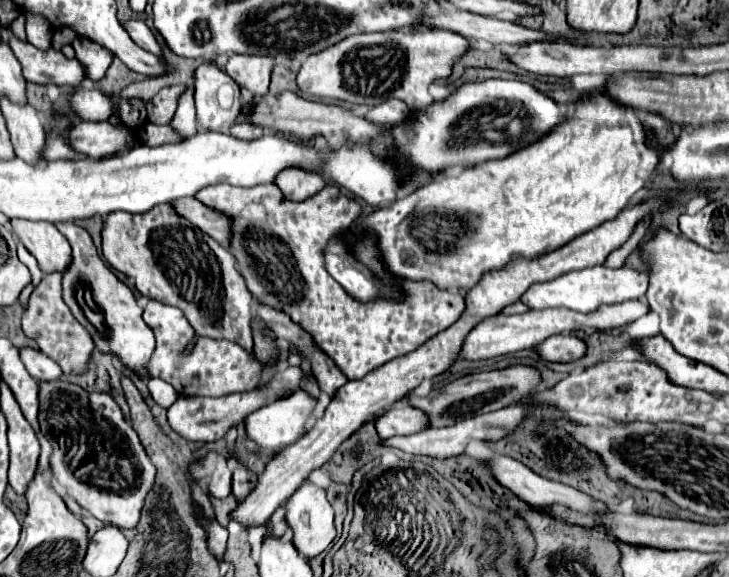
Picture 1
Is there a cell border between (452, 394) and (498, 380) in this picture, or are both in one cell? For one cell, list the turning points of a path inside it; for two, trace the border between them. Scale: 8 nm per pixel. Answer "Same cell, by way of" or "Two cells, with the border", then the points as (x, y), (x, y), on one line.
Same cell, by way of (475, 390)

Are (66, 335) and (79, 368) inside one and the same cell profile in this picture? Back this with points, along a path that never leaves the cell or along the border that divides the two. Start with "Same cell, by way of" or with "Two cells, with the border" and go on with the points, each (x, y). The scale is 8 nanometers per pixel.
Same cell, by way of (75, 350)

